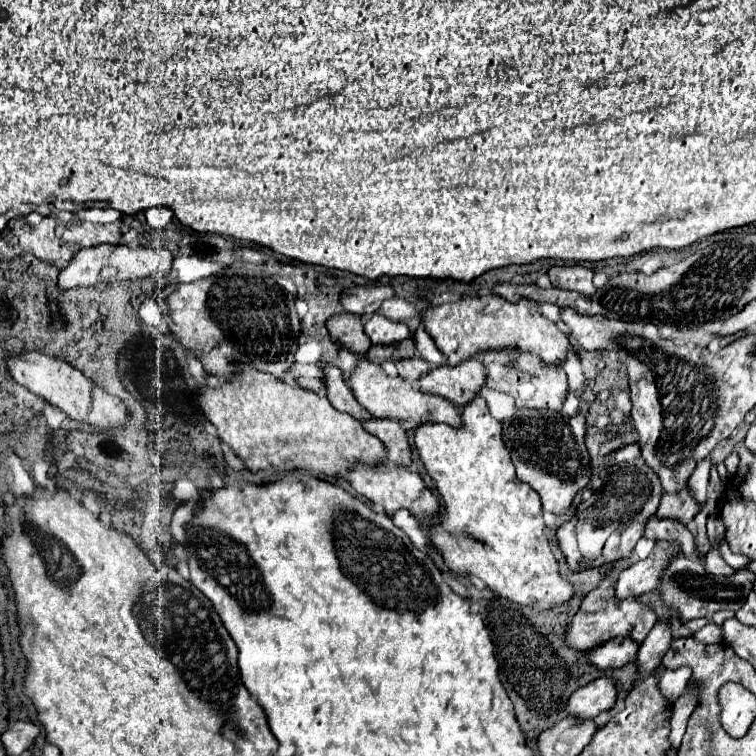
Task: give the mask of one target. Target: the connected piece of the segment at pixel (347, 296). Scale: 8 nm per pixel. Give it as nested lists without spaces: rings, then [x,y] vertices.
[[[369,285],[369,287],[351,287],[341,293],[341,305],[347,313],[367,317],[379,311],[381,303],[395,295],[393,287]]]

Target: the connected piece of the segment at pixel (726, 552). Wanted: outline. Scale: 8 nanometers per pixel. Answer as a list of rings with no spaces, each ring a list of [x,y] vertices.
[[[721,541],[719,551],[721,551],[723,559],[725,559],[731,567],[743,567],[743,565],[747,565],[747,563],[751,561],[751,559],[749,559],[749,557],[745,557],[745,555],[735,555],[735,553],[731,553],[731,549],[729,549],[729,545],[727,545],[725,541]]]

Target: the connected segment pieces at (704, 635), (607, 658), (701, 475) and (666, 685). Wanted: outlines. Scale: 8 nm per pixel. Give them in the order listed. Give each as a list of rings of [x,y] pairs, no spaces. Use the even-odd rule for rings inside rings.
[[[714,623],[705,625],[705,627],[703,627],[701,631],[697,631],[693,637],[695,637],[697,641],[701,641],[701,643],[705,644],[716,644],[723,641],[721,629]]]
[[[625,637],[611,639],[603,643],[601,647],[589,651],[589,661],[597,665],[599,669],[609,669],[609,667],[623,667],[637,657],[637,641],[629,641]]]
[[[704,459],[697,464],[694,472],[691,475],[691,491],[695,495],[695,499],[703,505],[705,503],[705,495],[707,495],[707,489],[710,478],[710,459]]]
[[[680,667],[678,669],[663,669],[657,673],[659,677],[659,689],[665,697],[675,701],[687,687],[687,681],[691,677],[692,671],[689,667]]]

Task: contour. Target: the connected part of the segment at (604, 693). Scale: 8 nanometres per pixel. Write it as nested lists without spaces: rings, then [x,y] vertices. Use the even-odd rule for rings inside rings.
[[[601,677],[591,681],[589,685],[581,687],[579,691],[575,691],[569,697],[567,703],[567,711],[573,717],[579,719],[589,719],[589,717],[597,717],[605,711],[611,711],[617,703],[617,683],[611,677]]]

